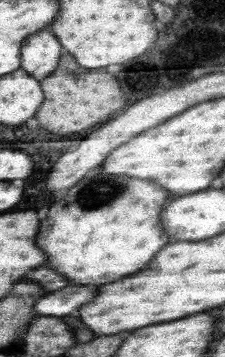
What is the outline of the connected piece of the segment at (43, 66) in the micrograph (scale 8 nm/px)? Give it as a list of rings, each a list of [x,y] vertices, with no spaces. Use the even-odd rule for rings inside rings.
[[[44,28],[33,35],[30,35],[22,48],[22,69],[32,76],[36,76],[36,80],[42,80],[44,76],[48,76],[60,58],[60,42],[58,38]]]

